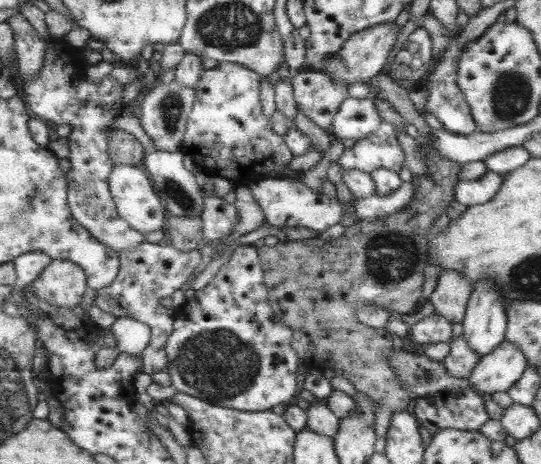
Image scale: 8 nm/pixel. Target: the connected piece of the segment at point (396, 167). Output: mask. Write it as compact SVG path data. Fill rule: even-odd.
M383 121L372 136L348 148L339 163L341 169L358 168L372 174L382 168L399 172L406 167L404 161L404 151L398 142L398 127L390 121Z

